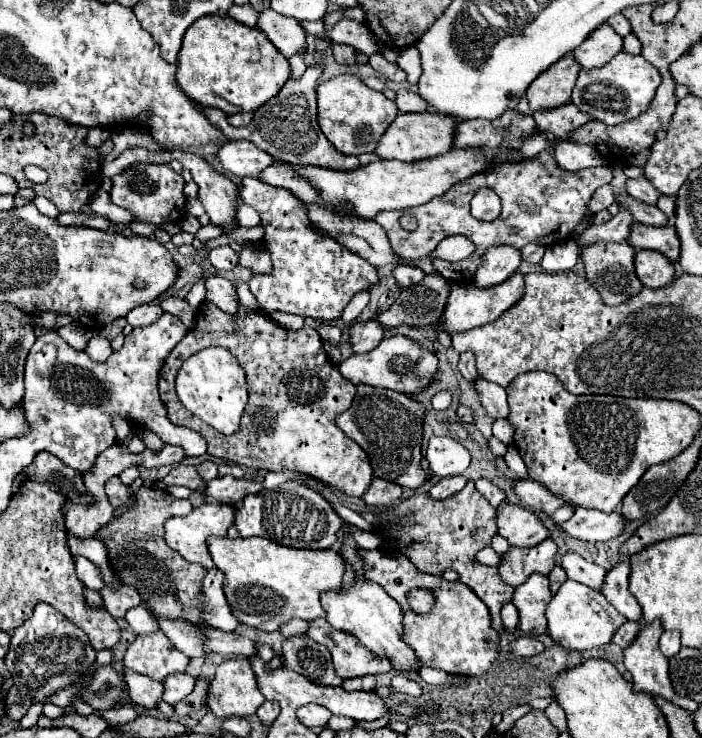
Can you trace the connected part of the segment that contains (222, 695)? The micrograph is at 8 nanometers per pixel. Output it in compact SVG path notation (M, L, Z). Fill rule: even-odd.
M234 657L218 665L206 697L206 705L216 717L248 717L264 701L250 661Z

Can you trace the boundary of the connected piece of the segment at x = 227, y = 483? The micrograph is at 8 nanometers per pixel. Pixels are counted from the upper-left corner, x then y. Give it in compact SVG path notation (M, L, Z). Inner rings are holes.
M218 477L208 483L206 495L216 497L220 503L240 503L246 495L258 493L263 489L260 483L248 481L248 479L234 479L234 477Z

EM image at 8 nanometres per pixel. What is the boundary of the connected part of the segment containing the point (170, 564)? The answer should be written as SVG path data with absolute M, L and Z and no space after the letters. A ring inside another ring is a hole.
M140 487L136 493L136 505L128 513L124 513L120 519L114 519L108 525L104 525L96 533L96 537L106 541L110 561L120 581L124 585L136 585L140 589L140 595L144 597L144 605L152 605L152 609L156 609L156 613L160 613L162 617L184 617L186 621L194 621L202 625L204 621L200 621L200 613L196 613L196 609L200 609L200 581L204 579L206 571L200 565L192 565L184 561L176 551L172 551L166 545L162 537L166 519L174 515L188 515L190 511L192 511L192 503L188 499L176 499L168 491L162 491L162 489Z

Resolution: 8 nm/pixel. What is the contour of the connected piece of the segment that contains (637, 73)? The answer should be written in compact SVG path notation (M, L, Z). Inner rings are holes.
M618 53L608 65L596 69L596 71L594 69L590 69L590 71L582 69L580 71L576 87L572 91L572 103L580 111L596 117L598 121L602 121L606 125L613 126L619 123L626 123L626 121L642 115L648 109L648 105L652 103L652 97L654 97L660 81L662 81L660 73L644 57L628 55L628 53ZM594 83L602 83L602 85L614 87L618 91L616 97L588 93L588 85L594 85Z

